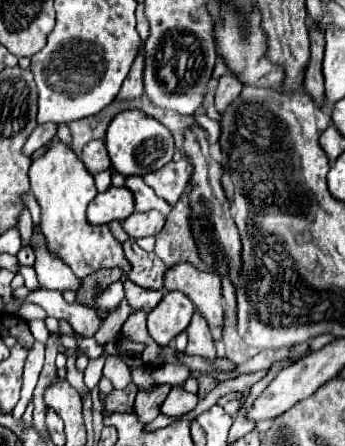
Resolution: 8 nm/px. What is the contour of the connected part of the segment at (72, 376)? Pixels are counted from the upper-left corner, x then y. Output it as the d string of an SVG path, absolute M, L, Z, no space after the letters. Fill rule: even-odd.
M66 351L66 355L68 355L68 363L66 363L66 369L68 369L68 373L66 373L66 379L68 379L68 383L70 383L72 387L76 387L76 389L80 391L80 395L88 395L88 393L90 393L90 389L84 385L82 373L76 369L72 353L70 353L70 351Z

